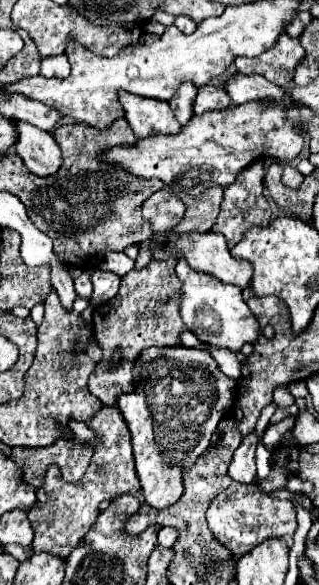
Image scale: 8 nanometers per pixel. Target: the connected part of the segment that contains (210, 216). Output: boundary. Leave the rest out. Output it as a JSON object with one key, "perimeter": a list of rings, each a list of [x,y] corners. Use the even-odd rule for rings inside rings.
{"perimeter":[[[213,185],[211,189],[203,191],[199,197],[183,195],[183,203],[187,207],[183,221],[175,227],[175,231],[211,231],[219,213],[219,205],[223,199],[224,188]]]}

